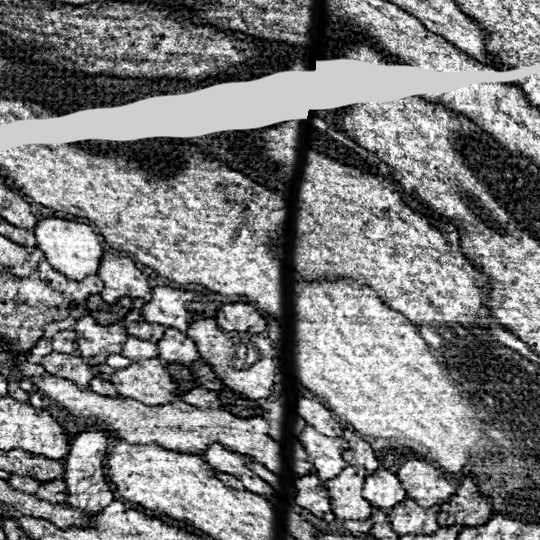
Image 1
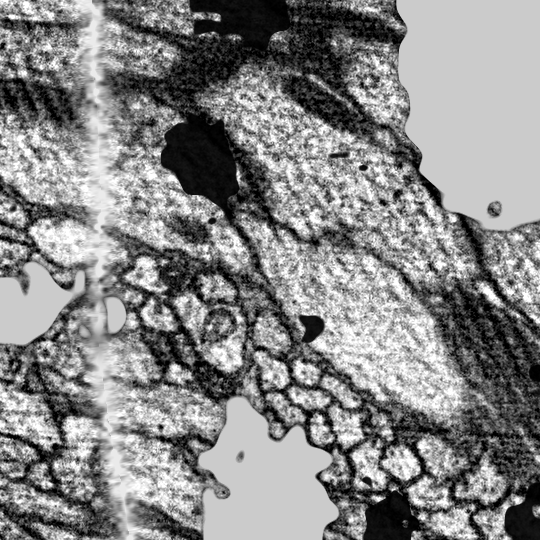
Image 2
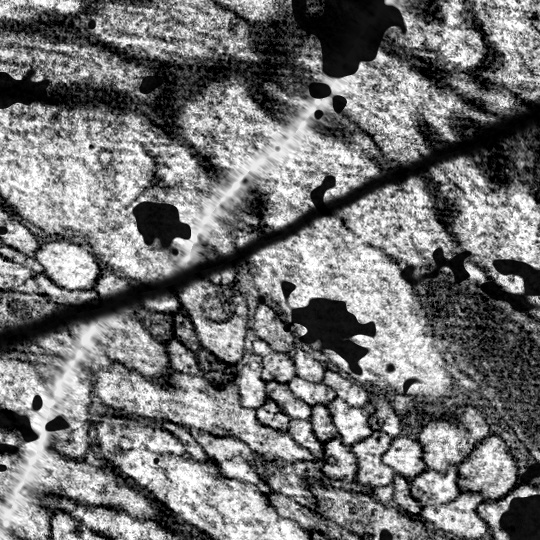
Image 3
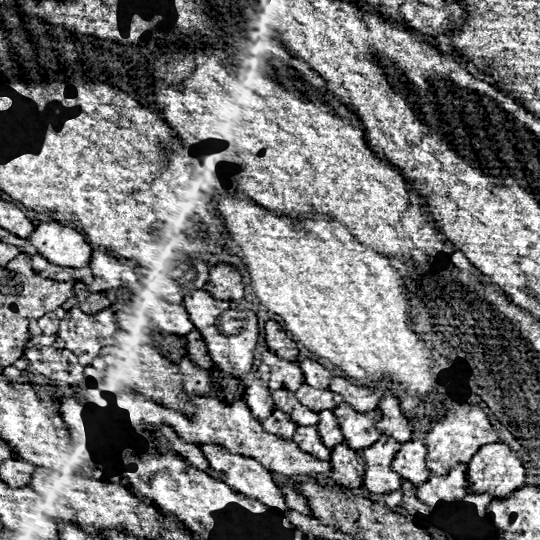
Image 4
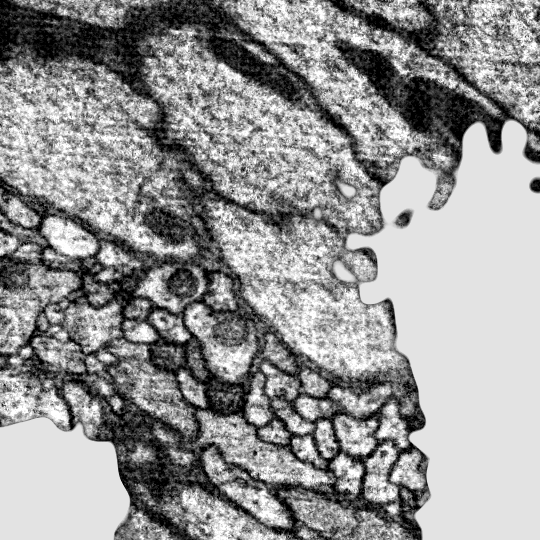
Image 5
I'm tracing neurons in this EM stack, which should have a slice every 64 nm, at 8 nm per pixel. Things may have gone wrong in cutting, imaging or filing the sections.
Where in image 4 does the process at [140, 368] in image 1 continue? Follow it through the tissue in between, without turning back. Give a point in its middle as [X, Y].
[147, 372]

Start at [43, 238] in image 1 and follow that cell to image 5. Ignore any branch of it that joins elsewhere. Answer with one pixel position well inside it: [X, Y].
[74, 241]

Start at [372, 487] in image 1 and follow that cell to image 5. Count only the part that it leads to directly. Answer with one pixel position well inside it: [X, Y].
[407, 473]

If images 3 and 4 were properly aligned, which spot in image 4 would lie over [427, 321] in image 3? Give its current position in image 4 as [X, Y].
[431, 327]

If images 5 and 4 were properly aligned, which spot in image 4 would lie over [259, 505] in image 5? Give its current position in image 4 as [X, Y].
[263, 495]

